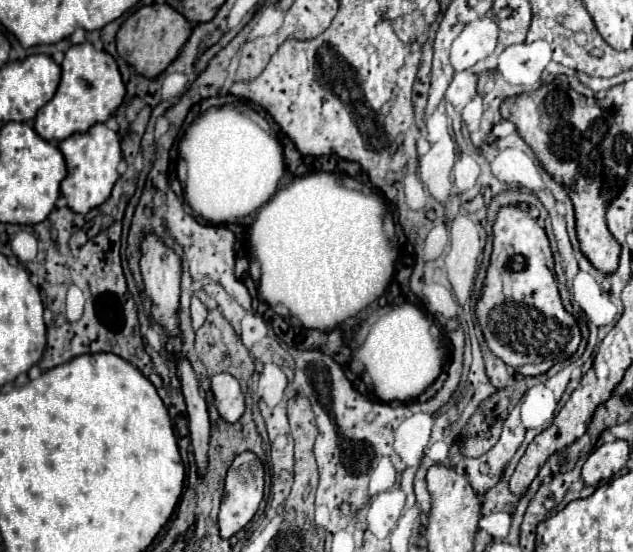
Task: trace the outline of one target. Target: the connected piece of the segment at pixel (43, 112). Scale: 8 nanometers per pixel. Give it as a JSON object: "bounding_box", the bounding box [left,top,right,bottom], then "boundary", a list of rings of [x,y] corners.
{"bounding_box":[34,41,126,143],"boundary":[[[88,41],[80,45],[72,45],[64,53],[60,87],[56,95],[38,111],[34,129],[42,139],[60,143],[72,137],[74,133],[86,133],[96,123],[108,121],[122,105],[124,95],[126,95],[126,87],[122,83],[122,75],[110,53],[94,49],[94,45]]]}

